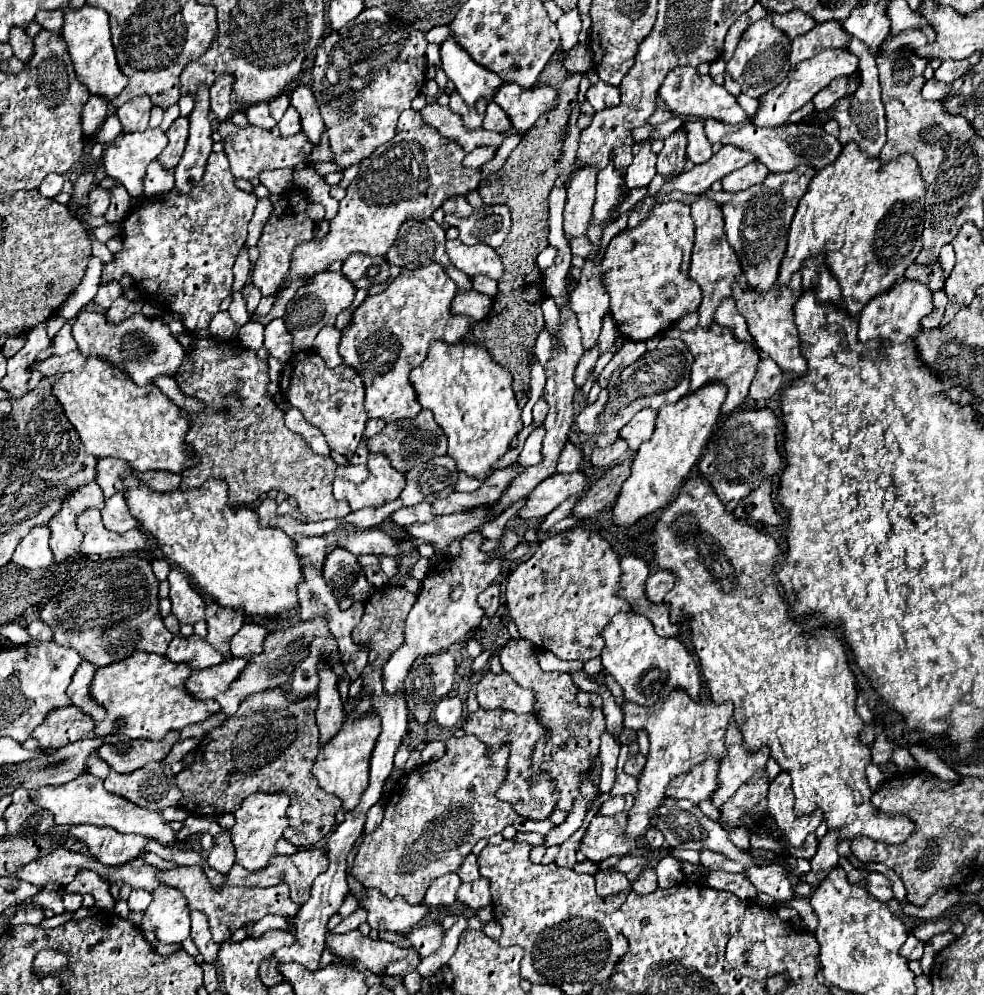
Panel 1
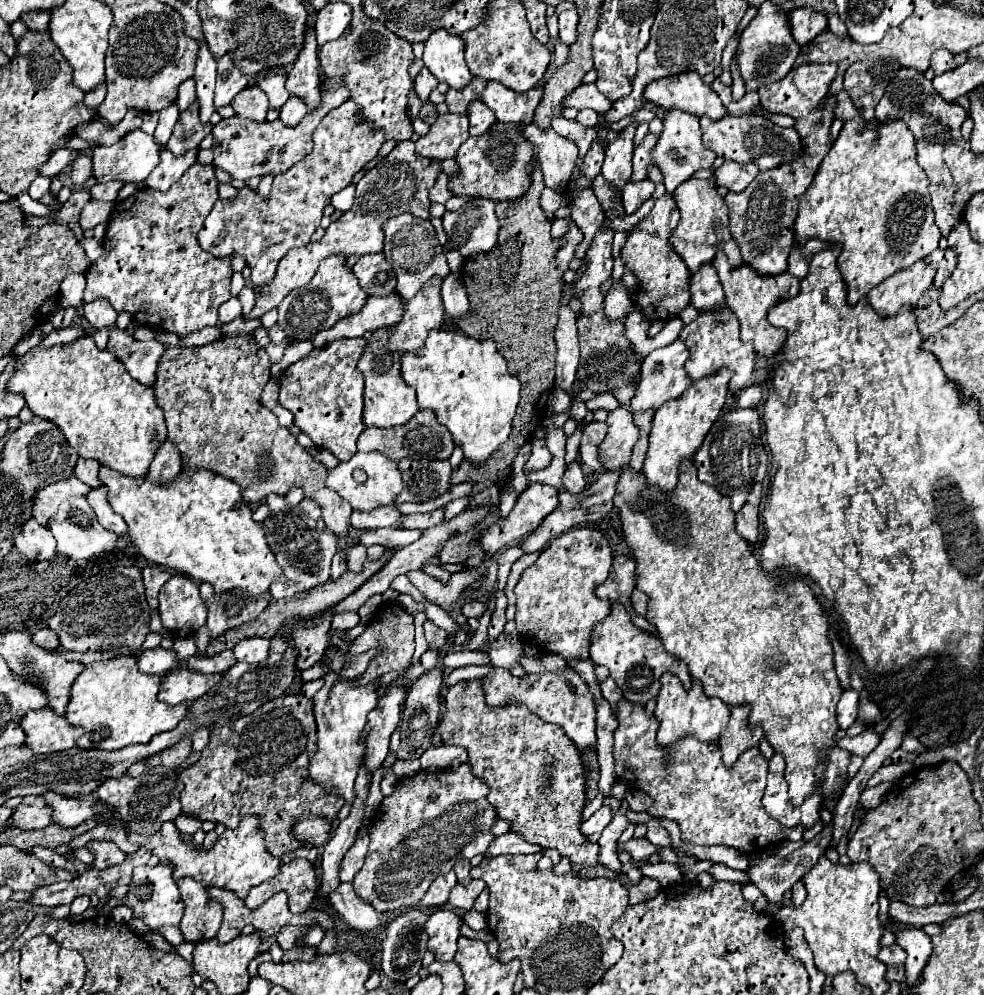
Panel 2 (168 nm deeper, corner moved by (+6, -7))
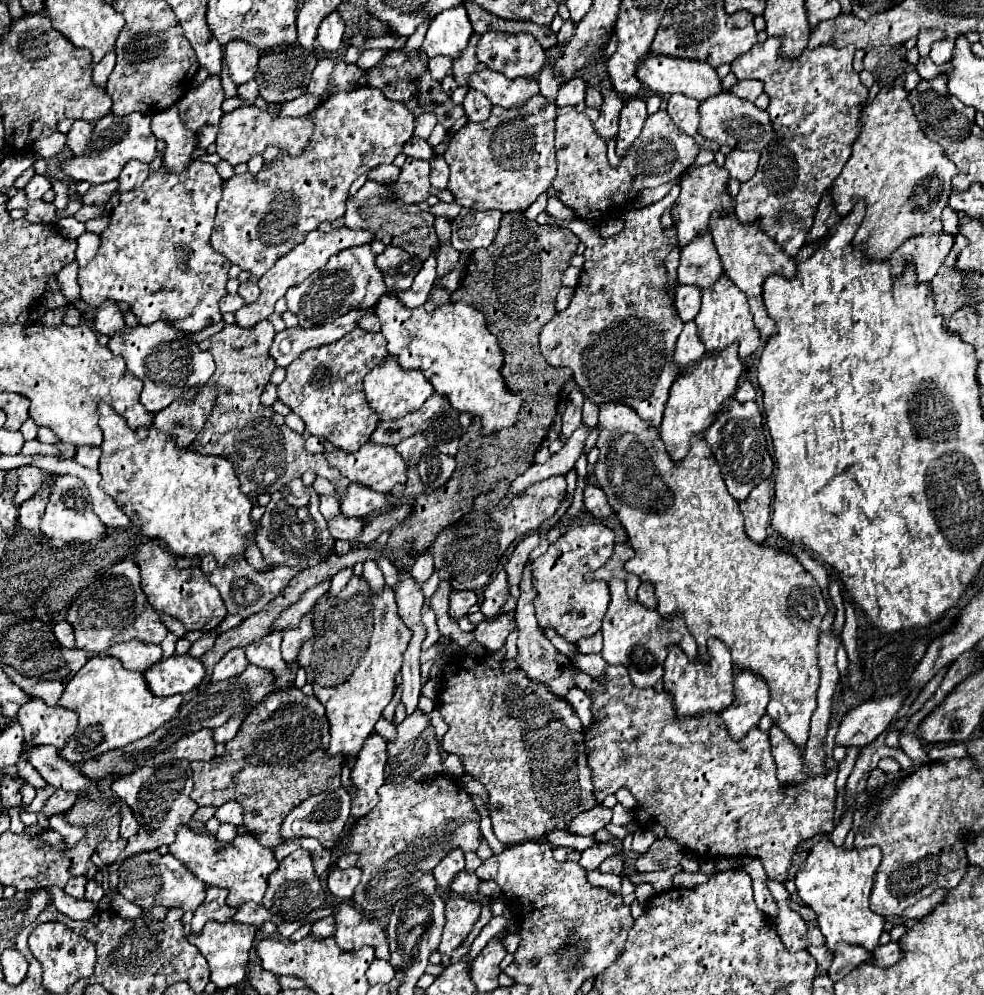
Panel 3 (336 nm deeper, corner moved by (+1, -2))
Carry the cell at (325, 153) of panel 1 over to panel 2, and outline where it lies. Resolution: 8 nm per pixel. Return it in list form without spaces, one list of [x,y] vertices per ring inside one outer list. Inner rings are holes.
[[[352,100],[330,110],[314,130],[312,154],[292,166],[292,170],[274,176],[268,198],[260,198],[250,188],[242,188],[234,202],[220,198],[198,232],[200,246],[214,256],[244,256],[252,270],[254,286],[272,282],[280,258],[288,250],[310,242],[310,236],[320,226],[324,206],[330,204],[330,196],[346,188],[352,176],[370,162],[384,144],[384,134],[372,132],[366,122],[356,120],[356,110]]]

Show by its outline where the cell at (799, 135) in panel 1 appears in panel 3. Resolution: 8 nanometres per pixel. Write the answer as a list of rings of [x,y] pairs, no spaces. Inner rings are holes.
[[[721,91],[713,97],[707,97],[699,105],[699,133],[705,135],[709,141],[715,141],[719,145],[729,145],[731,149],[741,149],[741,151],[763,151],[763,147],[769,145],[769,137],[773,137],[771,121],[769,115],[761,109],[757,109],[753,103],[739,99],[731,91]]]

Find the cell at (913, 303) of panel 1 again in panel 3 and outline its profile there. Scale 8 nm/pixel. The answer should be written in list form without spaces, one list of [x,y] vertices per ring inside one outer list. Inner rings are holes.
[[[933,233],[929,237],[911,237],[891,257],[893,275],[901,277],[903,259],[909,259],[915,263],[917,281],[919,283],[931,281],[931,277],[937,273],[947,253],[951,251],[953,243],[955,243],[955,235],[949,235],[949,233]]]

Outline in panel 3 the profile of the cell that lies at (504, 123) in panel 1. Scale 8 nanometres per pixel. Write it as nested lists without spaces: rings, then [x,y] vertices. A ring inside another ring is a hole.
[[[469,89],[465,101],[463,101],[465,113],[469,121],[487,121],[489,113],[491,113],[491,101],[485,97],[485,93],[477,93],[473,89]]]

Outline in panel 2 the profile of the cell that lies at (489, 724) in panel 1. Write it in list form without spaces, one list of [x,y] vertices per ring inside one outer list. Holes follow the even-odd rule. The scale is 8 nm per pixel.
[[[480,680],[458,682],[446,692],[446,714],[440,720],[440,736],[444,744],[462,746],[468,750],[474,776],[486,780],[490,792],[488,802],[494,806],[498,816],[512,824],[512,832],[522,834],[528,842],[540,844],[542,848],[556,848],[562,856],[570,858],[574,870],[598,864],[598,844],[590,844],[580,832],[580,812],[584,808],[584,768],[580,754],[572,740],[556,724],[542,722],[538,716],[530,714],[524,706],[498,706],[488,708],[484,702],[484,690]]]

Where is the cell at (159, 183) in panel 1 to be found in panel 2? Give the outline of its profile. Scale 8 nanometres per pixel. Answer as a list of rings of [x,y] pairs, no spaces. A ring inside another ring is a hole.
[[[166,148],[160,150],[160,164],[150,172],[146,186],[154,190],[168,190],[192,164],[196,162],[196,150],[188,150],[182,156],[170,154]]]

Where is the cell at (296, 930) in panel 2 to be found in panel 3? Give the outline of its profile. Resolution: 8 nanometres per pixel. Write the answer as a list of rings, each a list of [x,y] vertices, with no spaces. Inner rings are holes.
[[[325,917],[317,923],[313,923],[313,929],[311,929],[311,935],[315,937],[329,937],[335,933],[335,919],[333,917]]]

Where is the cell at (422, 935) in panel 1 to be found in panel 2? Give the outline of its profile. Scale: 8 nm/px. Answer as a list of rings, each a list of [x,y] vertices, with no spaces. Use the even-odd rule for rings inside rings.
[[[436,910],[426,922],[428,950],[438,962],[450,962],[456,954],[456,938],[460,936],[462,918],[452,910]]]

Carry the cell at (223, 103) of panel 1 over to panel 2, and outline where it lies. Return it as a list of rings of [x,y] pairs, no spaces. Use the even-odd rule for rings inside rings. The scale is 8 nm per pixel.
[[[224,56],[218,60],[218,78],[216,78],[216,96],[214,96],[214,108],[220,110],[222,106],[228,106],[232,98],[244,90],[250,84],[250,80],[240,74],[240,70],[234,66],[234,62]]]

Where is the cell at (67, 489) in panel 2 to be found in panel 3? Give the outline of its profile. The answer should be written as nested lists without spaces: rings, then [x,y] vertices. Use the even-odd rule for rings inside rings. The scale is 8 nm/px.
[[[19,467],[19,469],[11,469],[5,473],[5,483],[3,489],[15,485],[17,493],[13,497],[13,503],[19,507],[23,501],[31,499],[35,493],[39,493],[43,489],[43,481],[45,481],[45,471],[37,469],[37,467]]]

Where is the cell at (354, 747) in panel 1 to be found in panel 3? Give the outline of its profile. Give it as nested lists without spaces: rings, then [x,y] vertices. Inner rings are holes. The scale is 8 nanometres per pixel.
[[[353,575],[347,583],[347,589],[343,589],[339,595],[319,597],[313,617],[313,637],[305,641],[305,645],[301,647],[297,665],[305,669],[307,683],[313,685],[315,697],[327,709],[327,719],[331,723],[331,745],[327,753],[329,757],[333,757],[335,753],[345,753],[345,757],[355,757],[361,751],[365,737],[373,733],[375,723],[379,721],[383,709],[389,705],[395,693],[395,675],[401,669],[403,653],[411,641],[411,635],[413,633],[405,627],[405,623],[397,615],[395,593],[389,585],[385,585],[381,593],[373,593],[363,575],[361,577]]]

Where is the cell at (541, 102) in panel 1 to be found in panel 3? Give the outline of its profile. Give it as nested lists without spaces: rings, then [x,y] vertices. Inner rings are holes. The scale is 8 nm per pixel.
[[[491,69],[473,73],[473,77],[469,77],[469,87],[483,91],[491,99],[491,103],[499,107],[523,105],[529,97],[539,93],[537,79],[529,79],[529,77],[507,79],[505,75],[493,73]]]

